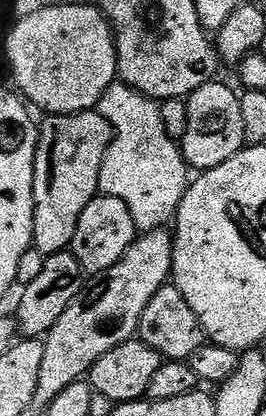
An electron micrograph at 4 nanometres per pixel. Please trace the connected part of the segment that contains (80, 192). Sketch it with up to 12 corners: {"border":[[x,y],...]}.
{"border":[[98,111],[39,126],[32,243],[71,246],[98,196],[112,125]]}

